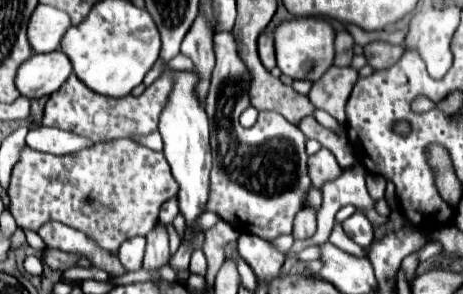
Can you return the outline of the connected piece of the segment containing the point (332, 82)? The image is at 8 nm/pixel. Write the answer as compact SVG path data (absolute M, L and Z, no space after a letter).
M331 67L321 81L315 81L309 99L317 109L327 111L339 123L345 123L345 103L357 83L357 71L351 67Z

